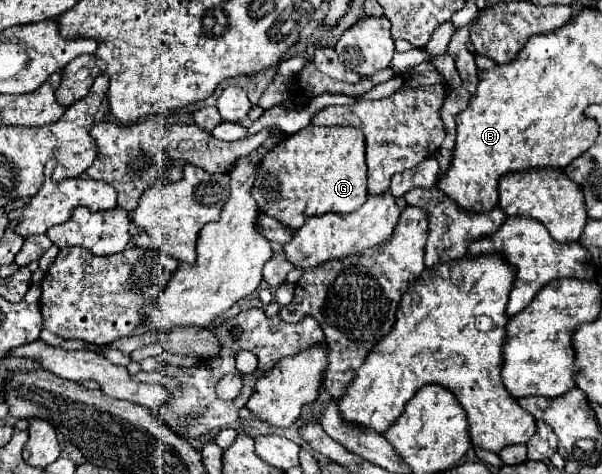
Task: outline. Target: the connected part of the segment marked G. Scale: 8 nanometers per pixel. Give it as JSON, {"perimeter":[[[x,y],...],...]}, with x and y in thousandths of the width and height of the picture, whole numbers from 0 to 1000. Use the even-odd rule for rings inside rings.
{"perimeter":[[[502,270],[442,321],[425,367],[419,414],[439,451],[485,485],[495,485],[515,456],[595,443],[611,418],[605,283],[591,270]]]}

